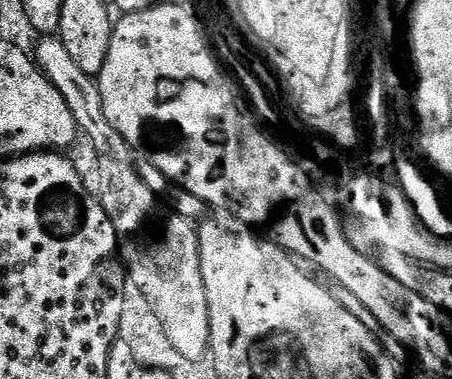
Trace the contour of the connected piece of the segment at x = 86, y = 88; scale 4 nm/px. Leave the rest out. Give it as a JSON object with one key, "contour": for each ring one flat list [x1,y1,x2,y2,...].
{"contour":[[42,37,32,50,32,58,38,68,56,85,60,97,68,101,72,117,76,117,76,128,84,139,96,147,99,158,99,175,96,180,96,195,102,208,108,213,118,234,120,258,129,282,136,284,140,292,152,305,164,336,183,357,205,360,210,350,210,318,208,297,204,293,204,277,200,273,198,233,189,219,175,215,144,185,138,176,135,152,108,125,104,117,104,105,95,76,84,73,72,61,68,49,57,37]]}

